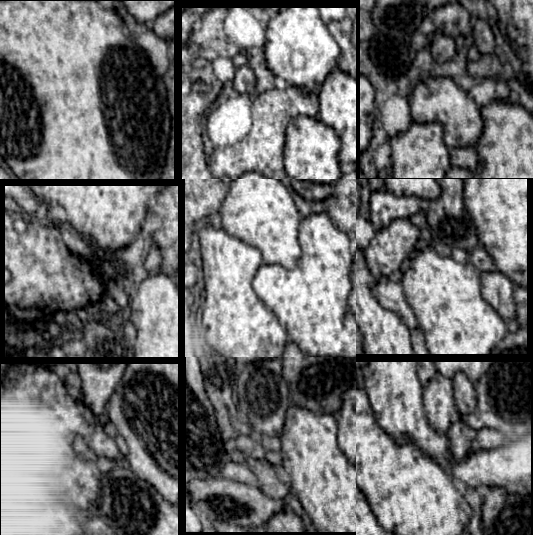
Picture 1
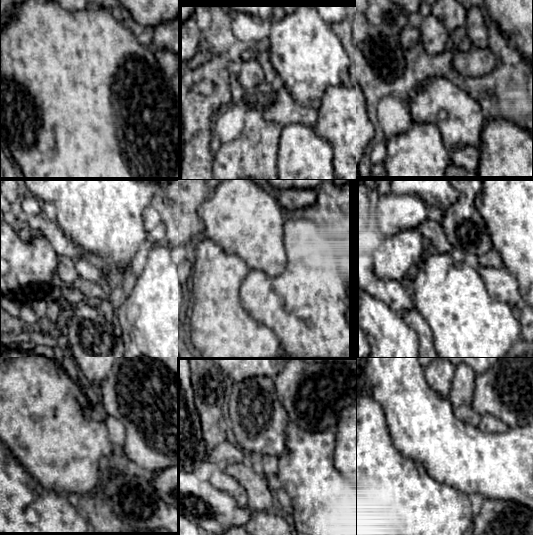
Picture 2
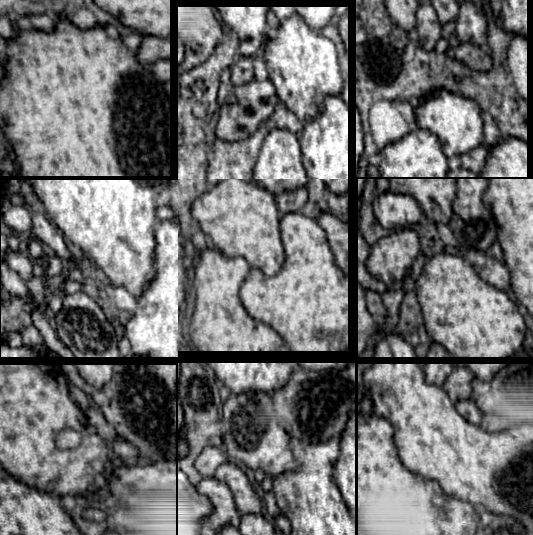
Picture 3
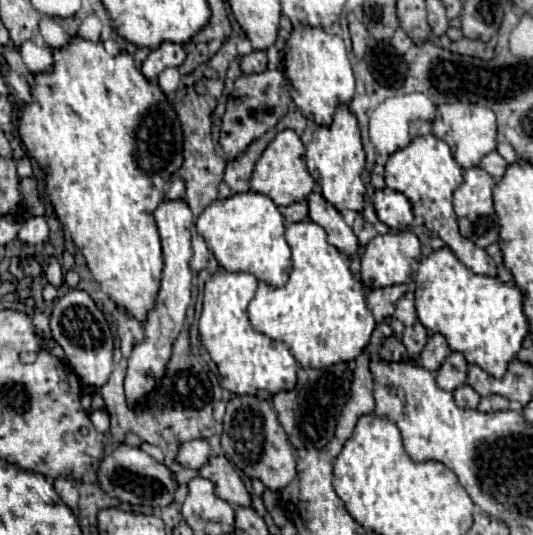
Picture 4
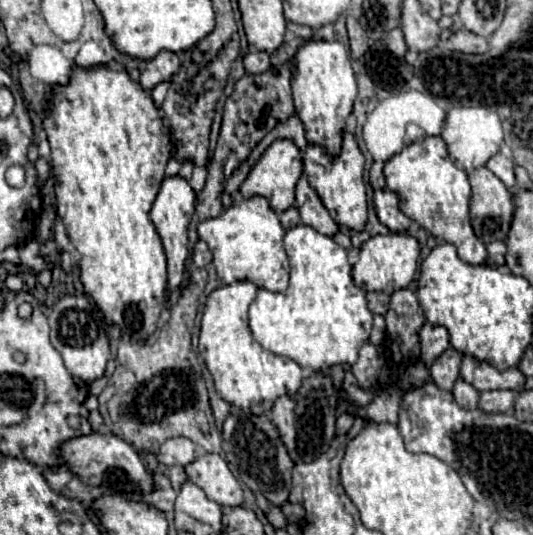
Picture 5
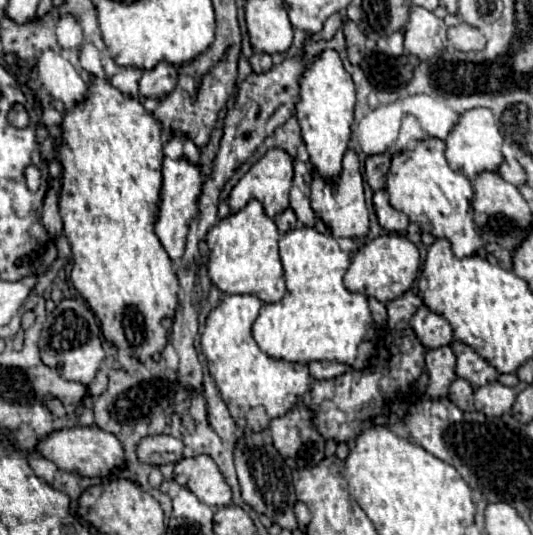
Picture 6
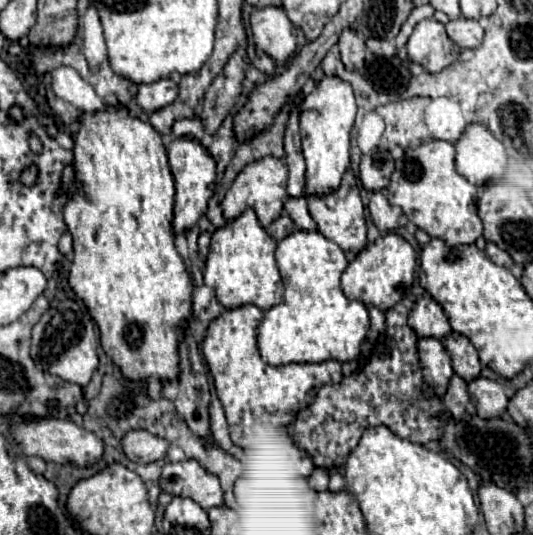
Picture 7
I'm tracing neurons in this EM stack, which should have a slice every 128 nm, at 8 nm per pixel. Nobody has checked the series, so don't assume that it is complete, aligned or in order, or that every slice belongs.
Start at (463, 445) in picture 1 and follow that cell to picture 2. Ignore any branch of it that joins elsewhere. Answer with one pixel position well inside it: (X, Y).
(466, 414)

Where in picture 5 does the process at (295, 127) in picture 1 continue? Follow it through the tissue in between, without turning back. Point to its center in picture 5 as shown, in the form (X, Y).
(276, 176)

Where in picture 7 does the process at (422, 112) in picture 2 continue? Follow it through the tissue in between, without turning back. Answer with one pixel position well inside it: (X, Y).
(480, 156)

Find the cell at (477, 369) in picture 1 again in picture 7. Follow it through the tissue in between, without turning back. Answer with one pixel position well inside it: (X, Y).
(483, 301)

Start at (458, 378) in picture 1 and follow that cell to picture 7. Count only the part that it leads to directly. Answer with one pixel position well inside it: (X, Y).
(437, 364)

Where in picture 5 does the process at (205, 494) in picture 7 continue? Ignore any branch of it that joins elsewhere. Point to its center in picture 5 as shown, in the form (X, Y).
(210, 472)

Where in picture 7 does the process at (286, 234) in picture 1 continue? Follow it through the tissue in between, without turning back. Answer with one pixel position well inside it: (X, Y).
(242, 269)

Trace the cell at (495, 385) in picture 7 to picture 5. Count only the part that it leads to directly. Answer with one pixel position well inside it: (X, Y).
(495, 401)

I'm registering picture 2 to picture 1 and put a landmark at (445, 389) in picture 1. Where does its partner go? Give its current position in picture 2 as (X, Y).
(449, 385)

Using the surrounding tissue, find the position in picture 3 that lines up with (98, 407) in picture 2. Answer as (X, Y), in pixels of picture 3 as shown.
(97, 417)

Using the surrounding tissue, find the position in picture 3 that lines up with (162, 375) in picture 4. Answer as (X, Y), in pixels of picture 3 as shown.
(160, 382)

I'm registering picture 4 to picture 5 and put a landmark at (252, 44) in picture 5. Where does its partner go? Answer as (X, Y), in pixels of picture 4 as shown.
(252, 44)

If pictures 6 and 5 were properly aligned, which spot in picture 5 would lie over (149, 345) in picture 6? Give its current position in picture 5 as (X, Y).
(149, 345)

